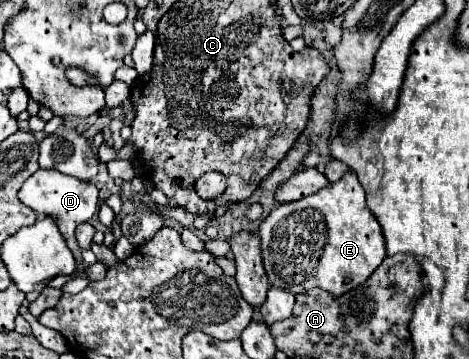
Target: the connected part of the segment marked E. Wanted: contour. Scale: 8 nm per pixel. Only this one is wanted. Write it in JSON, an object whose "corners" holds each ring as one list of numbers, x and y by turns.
{"corners":[[350,170,338,182,322,188,320,192,306,196,296,202,280,204,270,212,270,216,260,224,260,242,262,242,262,262,272,288,282,288,290,294,302,294,310,288,322,288,334,296,342,296,348,290,354,290,380,266,386,258,384,238,376,224,374,214,366,206,364,188,358,182,356,174]]}

